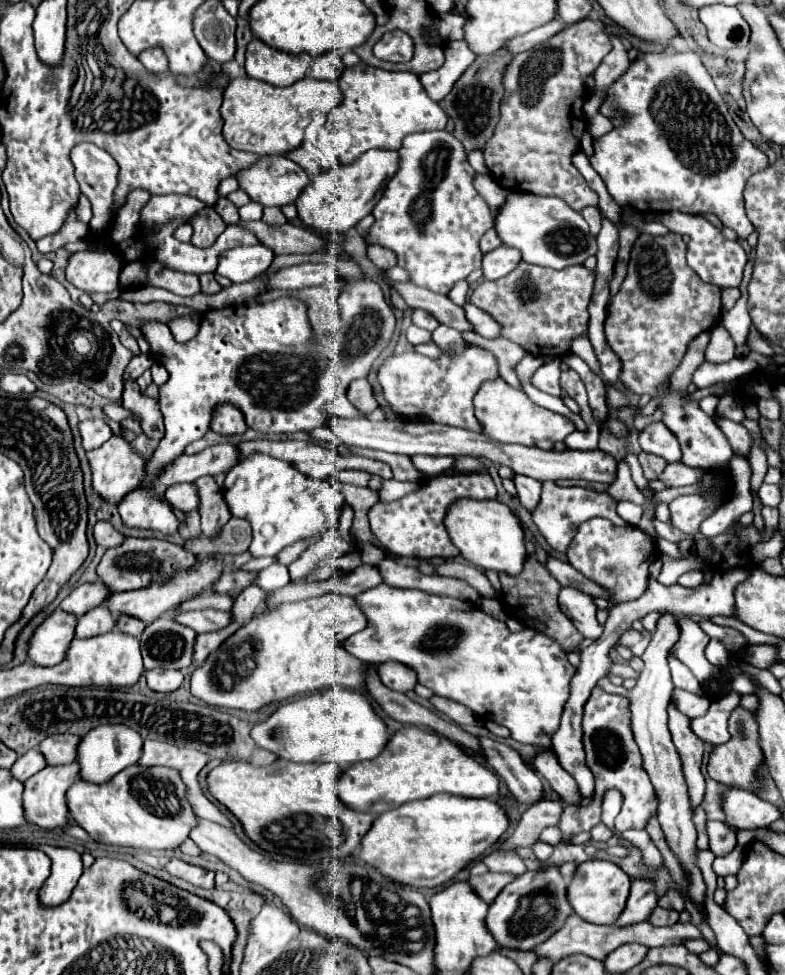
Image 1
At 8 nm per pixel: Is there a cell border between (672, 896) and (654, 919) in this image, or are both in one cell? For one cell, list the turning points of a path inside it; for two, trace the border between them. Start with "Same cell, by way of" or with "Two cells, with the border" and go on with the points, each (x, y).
Two cells, with the border (658, 906), (665, 909), (672, 909), (678, 911), (681, 914)

